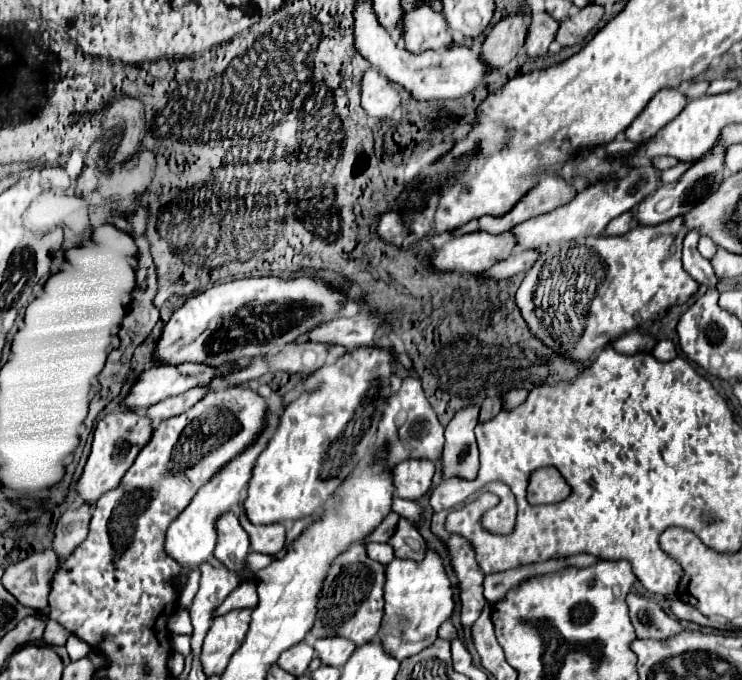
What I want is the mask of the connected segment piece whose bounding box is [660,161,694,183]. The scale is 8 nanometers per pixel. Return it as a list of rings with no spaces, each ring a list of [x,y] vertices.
[[[681,161],[673,168],[661,171],[661,182],[670,183],[677,181],[691,166],[694,161]]]

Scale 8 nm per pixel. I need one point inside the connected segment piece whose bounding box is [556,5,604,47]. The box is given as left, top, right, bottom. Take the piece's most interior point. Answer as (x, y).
(573, 30)

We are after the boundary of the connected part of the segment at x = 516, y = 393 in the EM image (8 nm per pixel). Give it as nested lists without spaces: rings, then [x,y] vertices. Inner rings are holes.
[[[512,389],[512,393],[506,393],[502,399],[502,409],[510,411],[514,407],[518,407],[522,403],[522,399],[526,399],[528,391],[526,389]]]

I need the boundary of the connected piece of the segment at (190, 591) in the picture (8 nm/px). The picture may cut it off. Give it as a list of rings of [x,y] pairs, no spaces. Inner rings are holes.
[[[198,569],[190,571],[188,581],[186,581],[186,587],[184,587],[182,597],[180,597],[180,605],[182,605],[182,607],[188,609],[188,607],[192,605],[192,599],[194,599],[194,595],[196,595],[196,591],[198,591],[198,581],[200,581],[200,571],[198,571]]]

